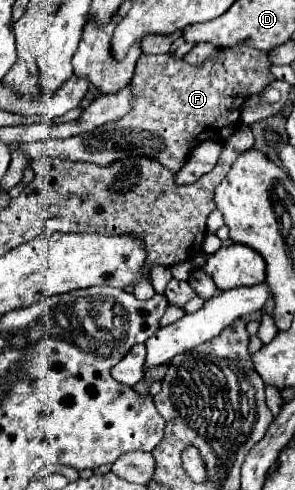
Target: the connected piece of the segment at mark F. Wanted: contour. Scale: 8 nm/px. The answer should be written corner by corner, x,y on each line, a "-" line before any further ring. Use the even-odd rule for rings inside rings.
244,45
226,47
200,67
190,65
186,61
178,61
172,55
140,55
136,73
132,77
136,101
134,101
134,109
126,117
122,117
120,121
100,125
90,133
80,133
66,139
42,139
34,143
22,143
16,149
24,153
28,159
58,157
58,159
70,159
70,161
92,161
98,165
110,165
116,159
126,155
146,155
160,161
170,171
178,171
198,143
224,141
240,125
240,111
244,101
250,95
260,93
272,81
274,81
274,75
270,73
268,53
256,51

